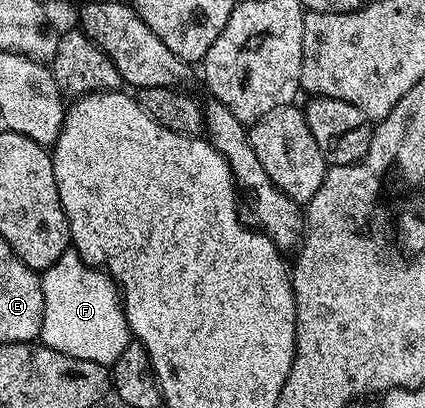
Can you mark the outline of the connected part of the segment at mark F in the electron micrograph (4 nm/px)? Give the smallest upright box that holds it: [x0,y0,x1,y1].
[40,250,131,366]

